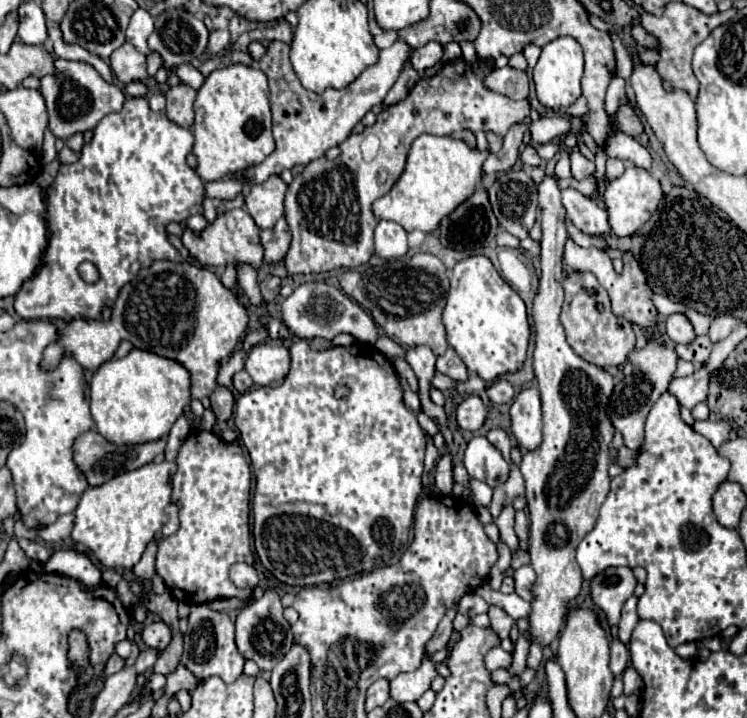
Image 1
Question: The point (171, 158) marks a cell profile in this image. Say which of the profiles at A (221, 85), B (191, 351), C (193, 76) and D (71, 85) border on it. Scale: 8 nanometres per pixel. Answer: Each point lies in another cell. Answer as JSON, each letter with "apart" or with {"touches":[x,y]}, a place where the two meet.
{"A":{"touches":[193,139]},"B":{"touches":[139,270]},"C":"apart","D":{"touches":[111,112]}}

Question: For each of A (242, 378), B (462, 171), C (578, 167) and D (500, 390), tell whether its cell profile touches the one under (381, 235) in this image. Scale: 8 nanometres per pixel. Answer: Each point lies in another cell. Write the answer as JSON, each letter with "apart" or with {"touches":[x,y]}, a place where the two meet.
{"A":"apart","B":{"touches":[394,222]},"C":"apart","D":"apart"}

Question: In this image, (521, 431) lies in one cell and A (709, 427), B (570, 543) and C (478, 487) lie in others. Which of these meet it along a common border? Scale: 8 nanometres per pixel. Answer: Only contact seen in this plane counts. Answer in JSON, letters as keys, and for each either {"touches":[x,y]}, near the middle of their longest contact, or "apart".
{"A":"apart","B":{"touches":[542,418]},"C":"apart"}

